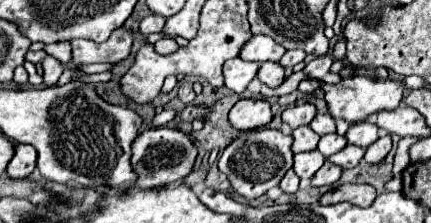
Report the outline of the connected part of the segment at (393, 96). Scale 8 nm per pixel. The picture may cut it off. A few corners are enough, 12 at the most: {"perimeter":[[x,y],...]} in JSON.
{"perimeter":[[403,81],[323,85],[335,119],[359,123],[403,101]]}

